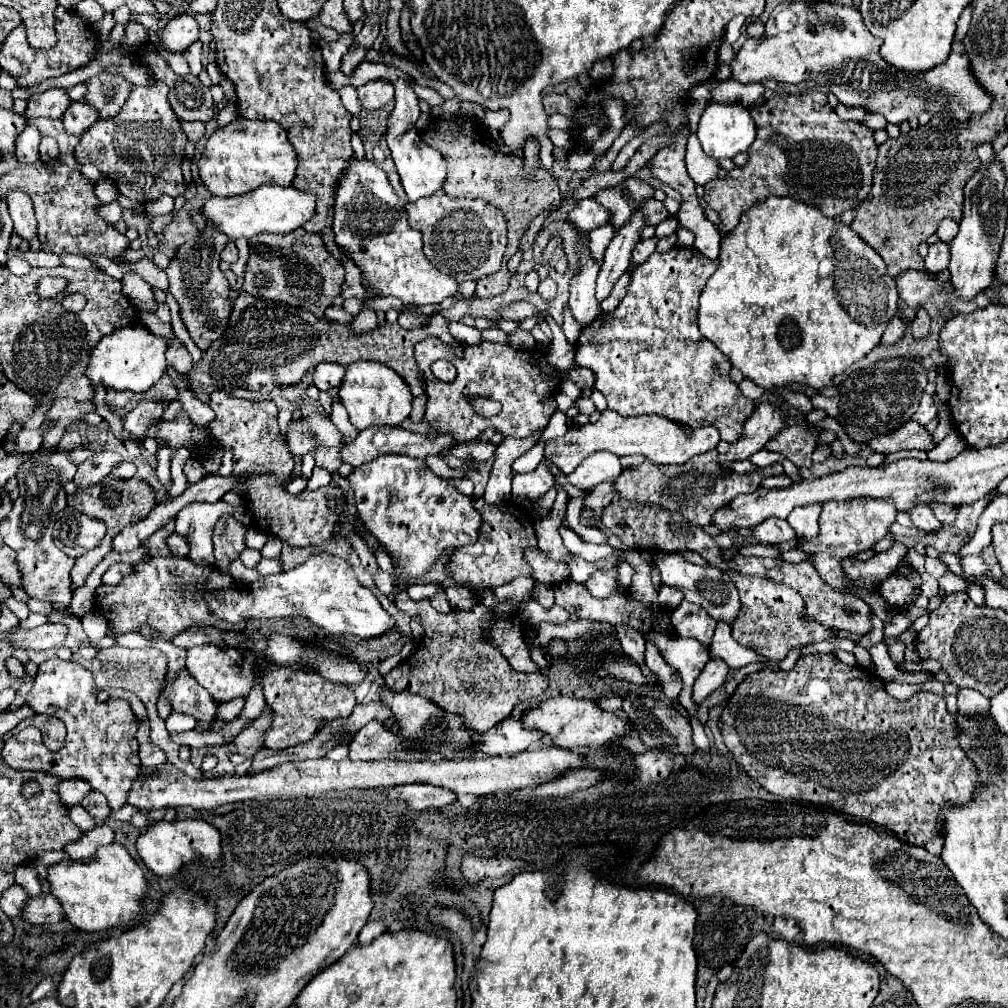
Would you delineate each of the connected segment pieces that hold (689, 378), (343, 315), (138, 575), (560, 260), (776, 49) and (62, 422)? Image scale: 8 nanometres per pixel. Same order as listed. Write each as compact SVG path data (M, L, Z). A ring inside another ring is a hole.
M675 246L665 254L655 252L643 264L635 266L629 290L617 310L599 314L591 326L583 328L577 342L575 362L593 372L593 388L605 396L609 410L615 410L621 416L659 414L691 428L715 426L725 442L737 442L741 438L743 424L755 410L755 400L749 400L741 394L739 384L735 384L729 376L729 358L723 356L719 348L715 348L715 344L711 344L699 332L697 324L699 296L715 268L717 262L707 260L695 248ZM713 366L719 366L721 374L715 374Z
M329 306L325 311L325 317L330 319L335 319L337 322L349 322L351 323L354 320L354 317L351 316L345 310L341 308L336 308L334 306Z
M171 518L161 530L151 534L141 546L147 550L147 558L133 566L133 572L127 574L119 584L107 586L101 584L95 588L95 610L107 620L109 630L107 636L117 638L127 632L139 632L141 626L153 628L153 640L173 640L179 632L191 626L213 626L215 620L227 624L239 624L243 620L269 620L269 618L287 618L287 616L303 616L313 624L325 628L331 634L353 634L357 638L371 638L381 636L395 626L393 618L381 608L379 600L373 596L371 590L363 588L357 582L353 568L339 556L331 552L315 552L309 556L307 562L301 566L275 574L275 576L261 576L255 582L239 582L229 574L223 574L217 566L201 566L191 558L177 558L171 554L167 546L167 536L175 532L175 518Z
M553 238L547 248L545 248L545 264L551 264L551 268L555 268L557 272L565 272L567 270L567 258L565 252L559 244L559 238Z
M807 2L779 4L765 24L765 36L759 40L747 38L743 42L731 62L731 78L741 84L753 84L765 78L789 84L809 82L825 94L831 92L841 104L863 106L867 112L881 114L895 126L909 122L911 116L919 116L921 112L929 112L941 120L969 122L973 114L985 114L993 104L993 98L973 76L969 56L963 48L971 10L973 8L967 6L957 22L957 34L949 58L931 70L907 74L881 58L881 40L871 36L857 8L835 2L819 2L815 6L809 6Z
M61 398L55 400L51 410L47 412L47 422L45 424L53 424L47 434L49 434L49 446L57 446L57 442L61 440L65 428L77 420L83 420L83 416L87 412L95 412L95 400L85 400L85 402L77 402L73 398Z

